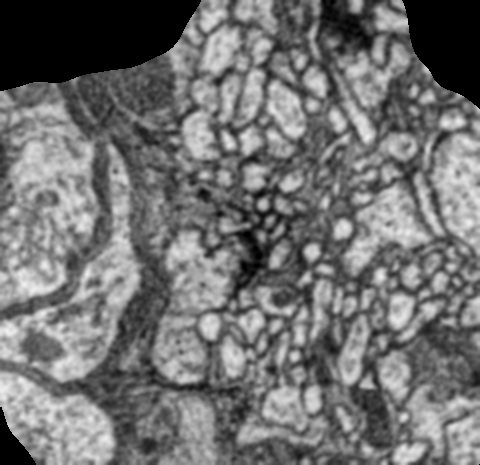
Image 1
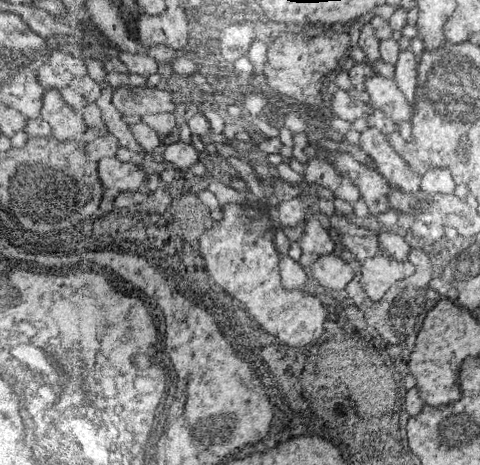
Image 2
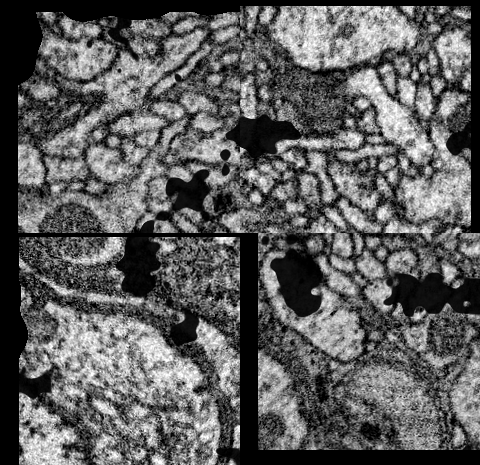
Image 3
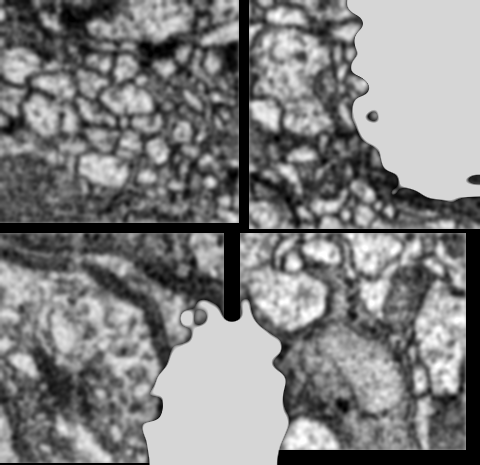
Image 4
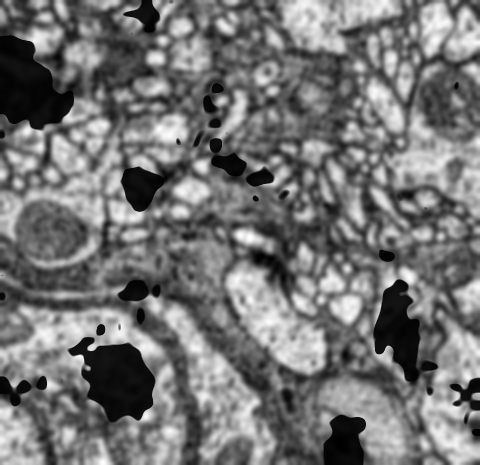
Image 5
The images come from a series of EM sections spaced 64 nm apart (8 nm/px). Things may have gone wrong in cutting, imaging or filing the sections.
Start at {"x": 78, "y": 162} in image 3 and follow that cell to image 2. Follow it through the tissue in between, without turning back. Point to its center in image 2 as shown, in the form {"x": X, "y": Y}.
{"x": 10, "y": 121}

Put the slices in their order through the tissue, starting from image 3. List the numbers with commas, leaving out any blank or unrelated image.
3, 5, 2, 1, 4

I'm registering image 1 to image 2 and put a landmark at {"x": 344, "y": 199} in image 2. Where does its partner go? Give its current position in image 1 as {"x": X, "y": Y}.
{"x": 296, "y": 331}

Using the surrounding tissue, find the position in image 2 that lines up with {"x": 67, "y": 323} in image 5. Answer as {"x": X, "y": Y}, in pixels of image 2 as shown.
{"x": 52, "y": 288}

